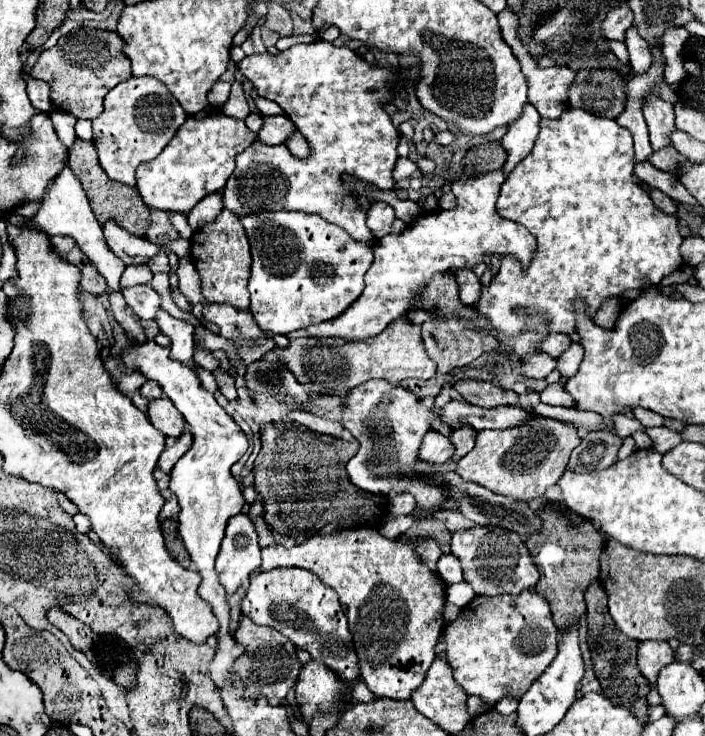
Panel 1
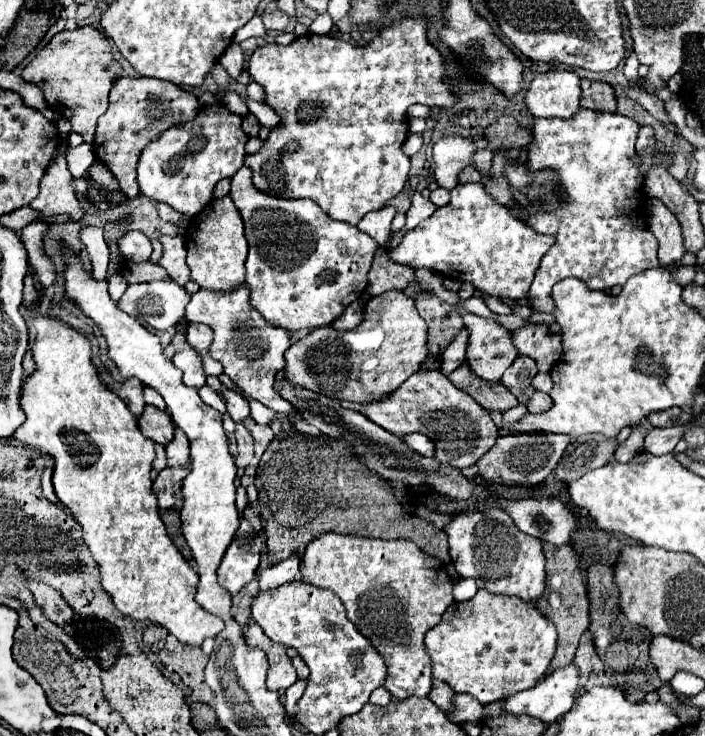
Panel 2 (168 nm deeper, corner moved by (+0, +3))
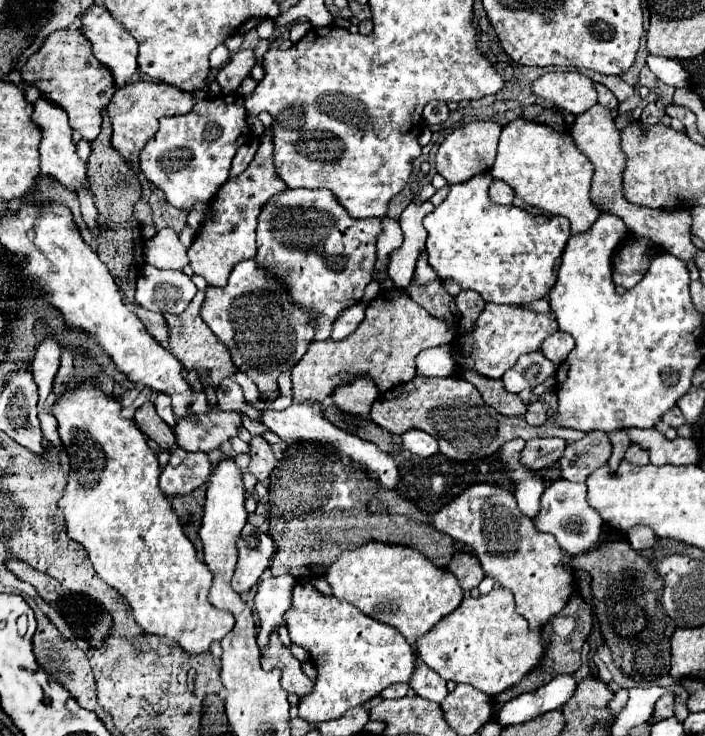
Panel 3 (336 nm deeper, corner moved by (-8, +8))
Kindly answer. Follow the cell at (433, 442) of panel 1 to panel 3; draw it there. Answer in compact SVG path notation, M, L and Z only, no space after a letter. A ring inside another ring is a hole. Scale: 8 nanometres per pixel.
M412 429L412 431L406 431L402 435L402 443L404 447L414 453L414 455L420 455L420 457L430 457L434 453L438 453L438 443L432 435L424 433L424 431L418 431L418 429Z

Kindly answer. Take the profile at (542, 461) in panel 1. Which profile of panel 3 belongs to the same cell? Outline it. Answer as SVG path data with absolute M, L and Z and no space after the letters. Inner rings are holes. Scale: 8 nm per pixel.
M560 437L528 439L526 447L520 453L520 463L532 471L546 469L562 457L564 447L566 447L566 441Z

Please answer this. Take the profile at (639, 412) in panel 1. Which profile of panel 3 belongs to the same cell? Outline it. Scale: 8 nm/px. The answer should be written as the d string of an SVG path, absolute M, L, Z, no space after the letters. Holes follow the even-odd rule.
M672 407L670 411L666 411L664 417L662 417L662 421L664 421L666 425L670 425L670 427L680 427L680 425L684 425L684 417L682 417L682 411L680 411L678 407Z

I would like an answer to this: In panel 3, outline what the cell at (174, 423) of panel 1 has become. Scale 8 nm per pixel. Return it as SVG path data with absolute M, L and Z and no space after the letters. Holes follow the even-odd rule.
M144 403L136 415L134 415L136 425L142 429L142 433L146 437L150 437L152 441L156 441L162 449L172 451L176 449L176 437L170 425L164 423L164 419L160 419L160 415L154 409L154 403Z

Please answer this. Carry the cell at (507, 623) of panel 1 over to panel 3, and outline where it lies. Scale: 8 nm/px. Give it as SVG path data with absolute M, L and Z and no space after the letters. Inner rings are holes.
M494 587L486 595L466 597L460 607L446 615L428 635L418 639L418 653L430 669L446 681L468 683L482 693L496 697L514 687L544 659L546 641L542 629L530 629L528 621L516 613L514 595L504 587Z

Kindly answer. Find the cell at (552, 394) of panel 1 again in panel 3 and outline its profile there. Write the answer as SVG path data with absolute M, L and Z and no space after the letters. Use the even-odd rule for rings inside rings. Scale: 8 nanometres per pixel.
M544 401L530 403L524 419L528 421L528 425L542 425L548 419L548 405Z

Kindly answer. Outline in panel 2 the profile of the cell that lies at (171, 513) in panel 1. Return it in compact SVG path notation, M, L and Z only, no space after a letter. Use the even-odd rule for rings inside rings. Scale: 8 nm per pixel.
M176 466L176 468L164 468L152 486L152 492L158 498L158 506L162 510L168 508L180 508L182 506L182 480L188 476L188 466Z

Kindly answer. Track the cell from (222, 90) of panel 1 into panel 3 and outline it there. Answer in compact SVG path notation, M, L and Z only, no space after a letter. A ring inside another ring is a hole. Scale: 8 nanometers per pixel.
M226 45L216 47L216 51L212 51L212 55L210 55L210 65L212 65L212 69L222 69L228 61L230 61L230 51L228 51Z

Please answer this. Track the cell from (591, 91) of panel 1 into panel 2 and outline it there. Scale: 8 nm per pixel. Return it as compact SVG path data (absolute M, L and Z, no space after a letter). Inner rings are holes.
M582 80L582 102L580 104L596 112L612 112L612 114L616 112L614 90L606 82Z

